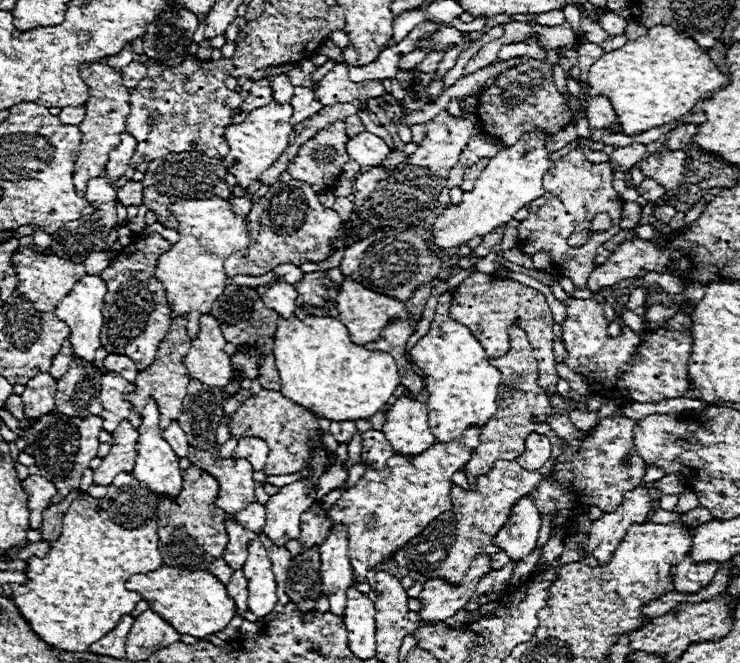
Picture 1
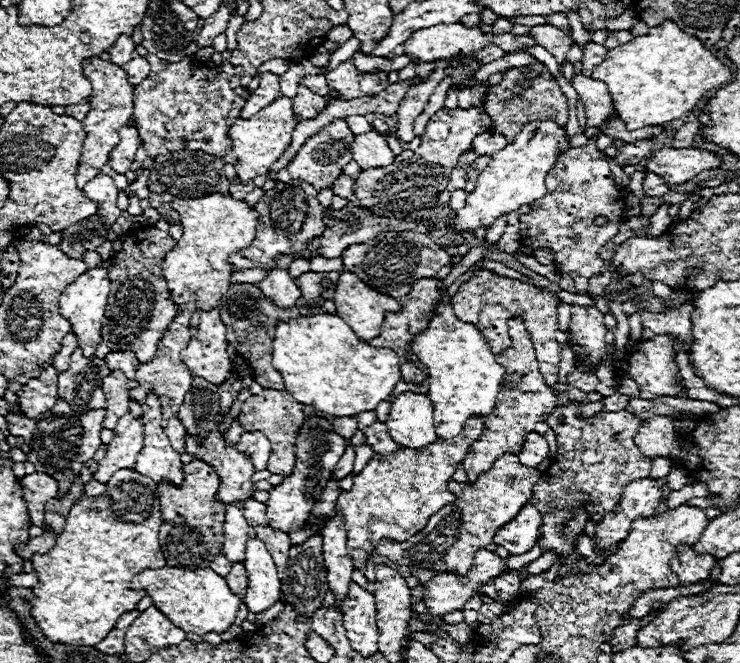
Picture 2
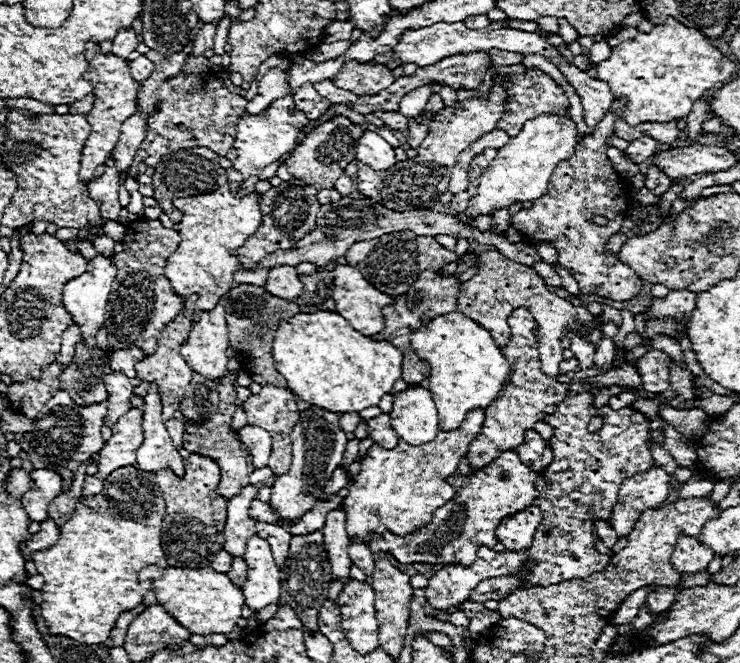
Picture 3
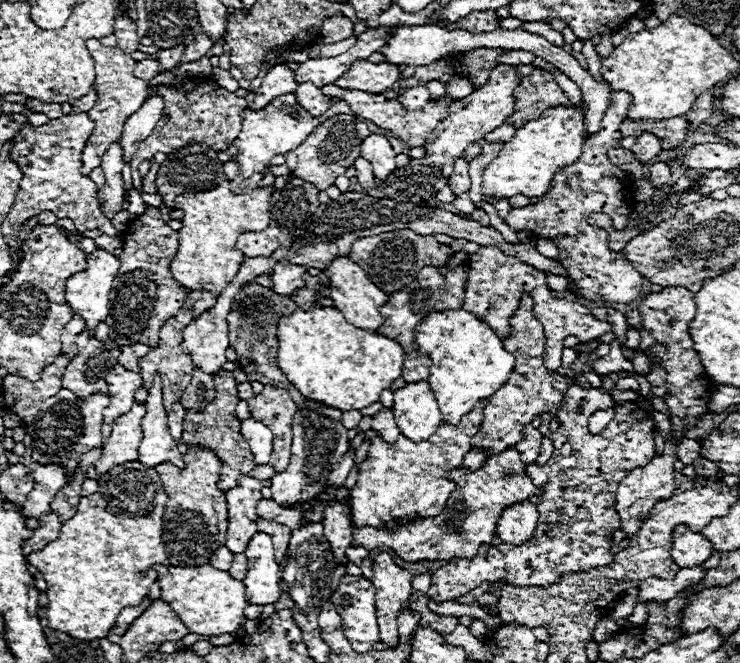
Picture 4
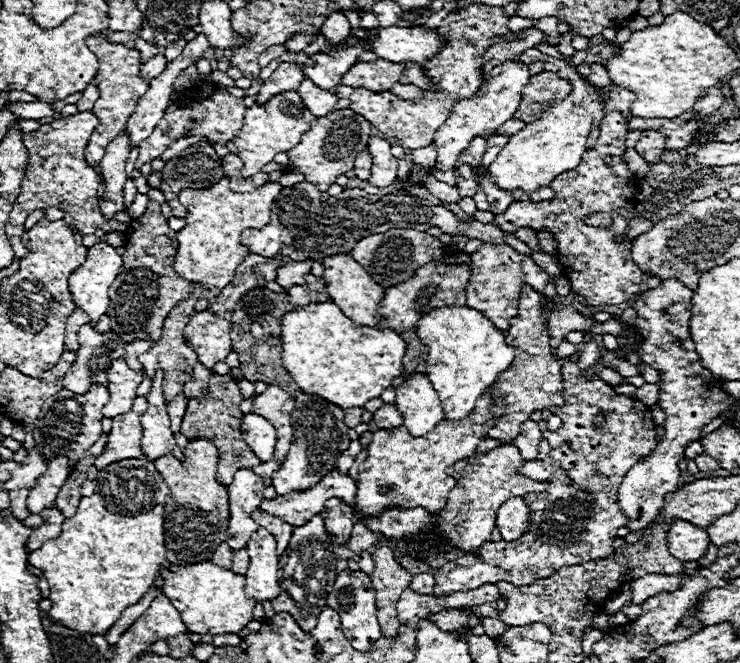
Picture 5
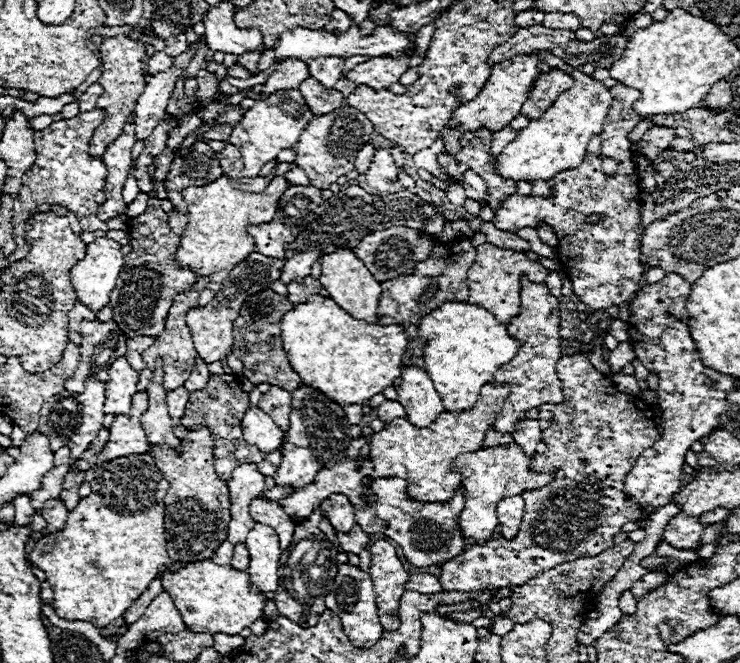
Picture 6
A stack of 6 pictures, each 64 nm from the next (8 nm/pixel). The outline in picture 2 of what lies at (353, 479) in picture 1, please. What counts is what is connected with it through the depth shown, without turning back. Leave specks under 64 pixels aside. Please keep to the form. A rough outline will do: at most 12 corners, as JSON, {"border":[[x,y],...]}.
{"border":[[367,444],[355,448],[352,473],[359,475],[372,456]]}

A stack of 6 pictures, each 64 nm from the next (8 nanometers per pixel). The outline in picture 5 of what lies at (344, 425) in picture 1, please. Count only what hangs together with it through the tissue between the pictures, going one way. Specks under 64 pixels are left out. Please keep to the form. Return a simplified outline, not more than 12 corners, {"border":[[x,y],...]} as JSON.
{"border":[[346,408],[344,420],[348,428],[362,422],[362,408]]}

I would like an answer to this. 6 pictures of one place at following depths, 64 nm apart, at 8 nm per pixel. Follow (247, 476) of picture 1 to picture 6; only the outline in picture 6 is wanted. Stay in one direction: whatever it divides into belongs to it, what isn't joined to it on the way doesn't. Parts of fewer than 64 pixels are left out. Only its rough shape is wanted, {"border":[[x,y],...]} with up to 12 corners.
{"border":[[212,374],[192,392],[182,426],[214,436],[218,478],[262,462],[242,438],[248,394],[236,376]]}

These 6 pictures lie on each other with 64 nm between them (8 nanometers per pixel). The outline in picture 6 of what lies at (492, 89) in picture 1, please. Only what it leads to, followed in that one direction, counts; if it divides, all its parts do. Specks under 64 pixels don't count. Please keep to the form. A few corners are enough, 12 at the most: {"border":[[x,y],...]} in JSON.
{"border":[[552,70],[536,78],[520,114],[536,120],[574,80]]}

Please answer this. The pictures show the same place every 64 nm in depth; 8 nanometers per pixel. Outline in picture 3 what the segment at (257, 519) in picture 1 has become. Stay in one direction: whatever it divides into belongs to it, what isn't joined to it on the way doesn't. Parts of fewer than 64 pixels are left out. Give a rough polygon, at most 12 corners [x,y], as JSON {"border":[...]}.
{"border":[[254,500],[250,518],[256,522],[278,522],[278,514],[268,502]]}

